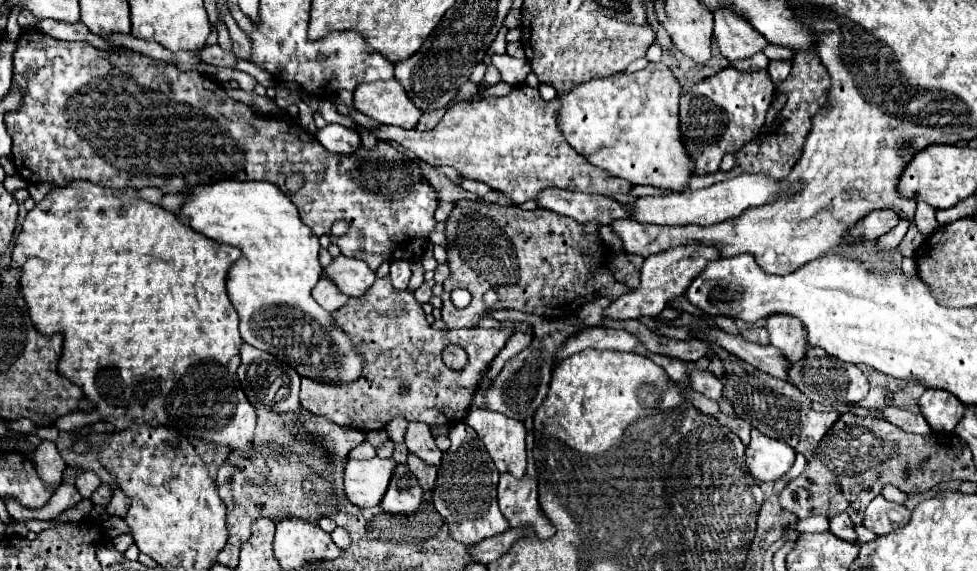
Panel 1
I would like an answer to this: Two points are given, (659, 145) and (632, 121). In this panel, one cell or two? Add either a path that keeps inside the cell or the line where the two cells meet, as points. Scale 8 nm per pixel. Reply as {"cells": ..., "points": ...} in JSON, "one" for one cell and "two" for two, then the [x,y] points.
{"cells":"one","points":[[663,143]]}

